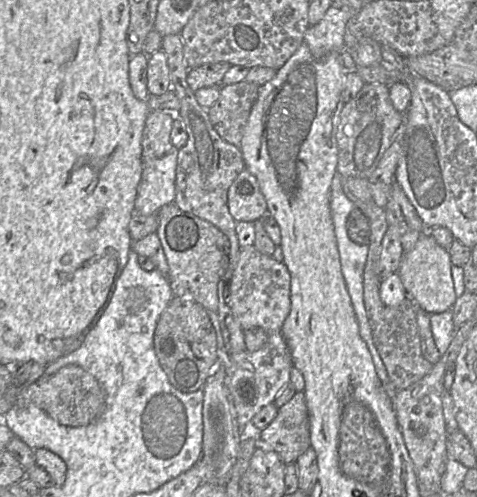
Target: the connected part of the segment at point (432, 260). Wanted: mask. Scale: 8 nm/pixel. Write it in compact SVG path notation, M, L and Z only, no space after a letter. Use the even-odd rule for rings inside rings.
M429 231L422 234L415 246L403 254L397 271L407 296L417 307L436 314L451 310L457 300L451 275L451 260L448 250L440 246Z

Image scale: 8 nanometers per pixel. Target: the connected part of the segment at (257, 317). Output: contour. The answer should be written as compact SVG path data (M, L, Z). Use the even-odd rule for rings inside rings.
M254 245L241 248L237 266L226 286L226 303L244 331L260 327L267 333L281 332L291 309L290 285L291 276L283 262L260 253Z

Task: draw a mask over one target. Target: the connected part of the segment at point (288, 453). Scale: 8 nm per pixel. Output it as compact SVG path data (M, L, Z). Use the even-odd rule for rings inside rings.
M304 391L278 408L274 420L258 432L260 446L274 450L285 464L295 463L310 447L308 410Z

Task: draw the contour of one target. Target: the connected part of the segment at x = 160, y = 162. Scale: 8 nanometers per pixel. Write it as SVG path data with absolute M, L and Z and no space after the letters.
M177 149L159 159L143 160L143 172L135 200L135 213L156 214L165 205L174 204Z

